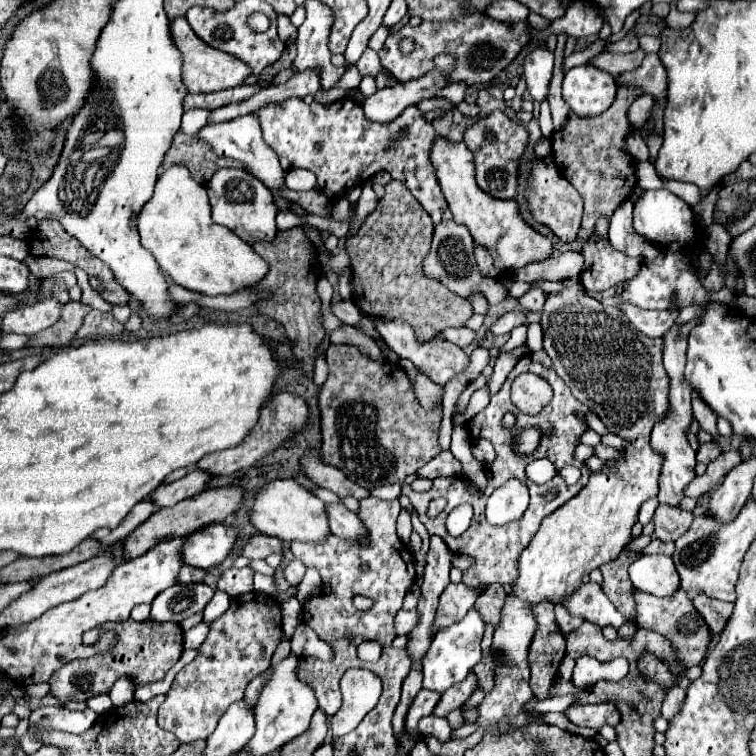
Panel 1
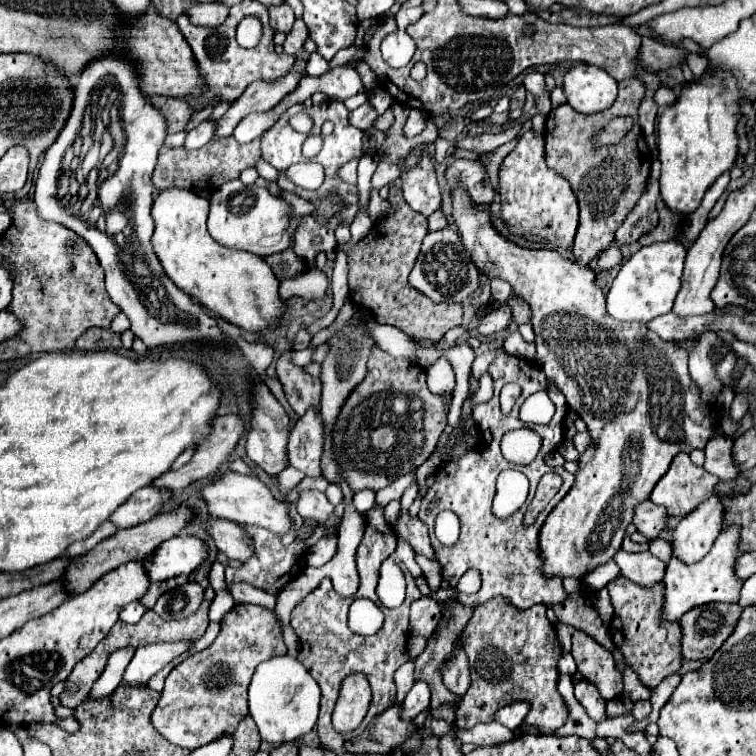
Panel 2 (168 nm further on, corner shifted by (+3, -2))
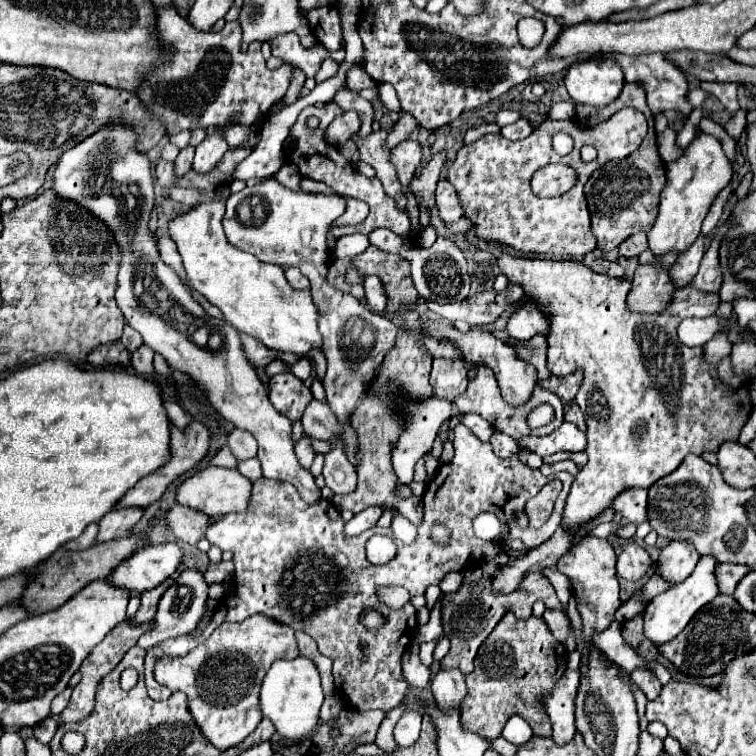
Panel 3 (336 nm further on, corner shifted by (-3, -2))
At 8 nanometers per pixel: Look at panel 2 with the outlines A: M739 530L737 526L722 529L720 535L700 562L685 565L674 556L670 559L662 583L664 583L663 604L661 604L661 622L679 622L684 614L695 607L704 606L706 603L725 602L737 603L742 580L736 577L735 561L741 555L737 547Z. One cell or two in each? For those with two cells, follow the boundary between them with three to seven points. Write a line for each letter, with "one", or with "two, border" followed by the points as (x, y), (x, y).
A: one

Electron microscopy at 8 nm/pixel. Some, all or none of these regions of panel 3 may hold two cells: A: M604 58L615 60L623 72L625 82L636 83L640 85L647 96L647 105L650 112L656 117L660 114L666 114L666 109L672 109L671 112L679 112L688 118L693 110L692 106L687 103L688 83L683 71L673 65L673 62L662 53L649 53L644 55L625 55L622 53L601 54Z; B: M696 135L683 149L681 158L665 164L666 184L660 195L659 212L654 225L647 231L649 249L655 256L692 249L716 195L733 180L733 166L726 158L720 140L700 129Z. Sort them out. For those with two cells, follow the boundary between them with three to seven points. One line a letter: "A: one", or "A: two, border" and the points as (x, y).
A: one
B: one

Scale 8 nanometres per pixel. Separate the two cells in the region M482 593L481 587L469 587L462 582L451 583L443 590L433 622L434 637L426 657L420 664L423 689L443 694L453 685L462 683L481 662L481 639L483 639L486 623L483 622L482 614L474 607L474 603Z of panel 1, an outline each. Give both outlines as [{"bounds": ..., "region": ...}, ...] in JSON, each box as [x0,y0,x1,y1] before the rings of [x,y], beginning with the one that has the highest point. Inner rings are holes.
[{"bounds":[432,582,482,634],"region":[[[462,582],[448,585],[440,595],[432,634],[435,634],[436,627],[449,626],[452,622],[460,621],[482,593],[481,587],[469,587]]]},{"bounds":[420,606,486,694],"region":[[[474,606],[460,618],[460,621],[452,622],[449,626],[436,627],[430,649],[420,664],[423,675],[422,688],[443,694],[453,685],[462,683],[481,662],[481,639],[483,639],[485,627],[486,623],[483,622],[482,614]]]}]

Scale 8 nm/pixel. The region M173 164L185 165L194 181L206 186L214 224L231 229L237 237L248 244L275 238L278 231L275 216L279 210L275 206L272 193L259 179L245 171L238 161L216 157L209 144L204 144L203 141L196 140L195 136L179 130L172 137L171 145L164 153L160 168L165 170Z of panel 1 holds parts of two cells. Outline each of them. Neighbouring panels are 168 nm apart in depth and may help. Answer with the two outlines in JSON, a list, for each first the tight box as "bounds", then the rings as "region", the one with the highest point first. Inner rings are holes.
[{"bounds":[160,130,244,185],"region":[[[181,130],[172,137],[171,145],[164,153],[160,168],[165,170],[173,164],[185,165],[194,181],[204,185],[209,182],[212,173],[215,173],[217,168],[244,169],[238,161],[233,162],[226,158],[216,157],[209,144],[204,144],[203,141],[196,140],[195,136],[187,135]]]},{"bounds":[205,167,279,244],"region":[[[220,167],[212,173],[205,186],[214,224],[231,229],[237,237],[248,244],[275,238],[278,231],[275,216],[279,210],[275,206],[271,191],[268,191],[259,179],[252,177],[251,173],[235,167]]]}]

